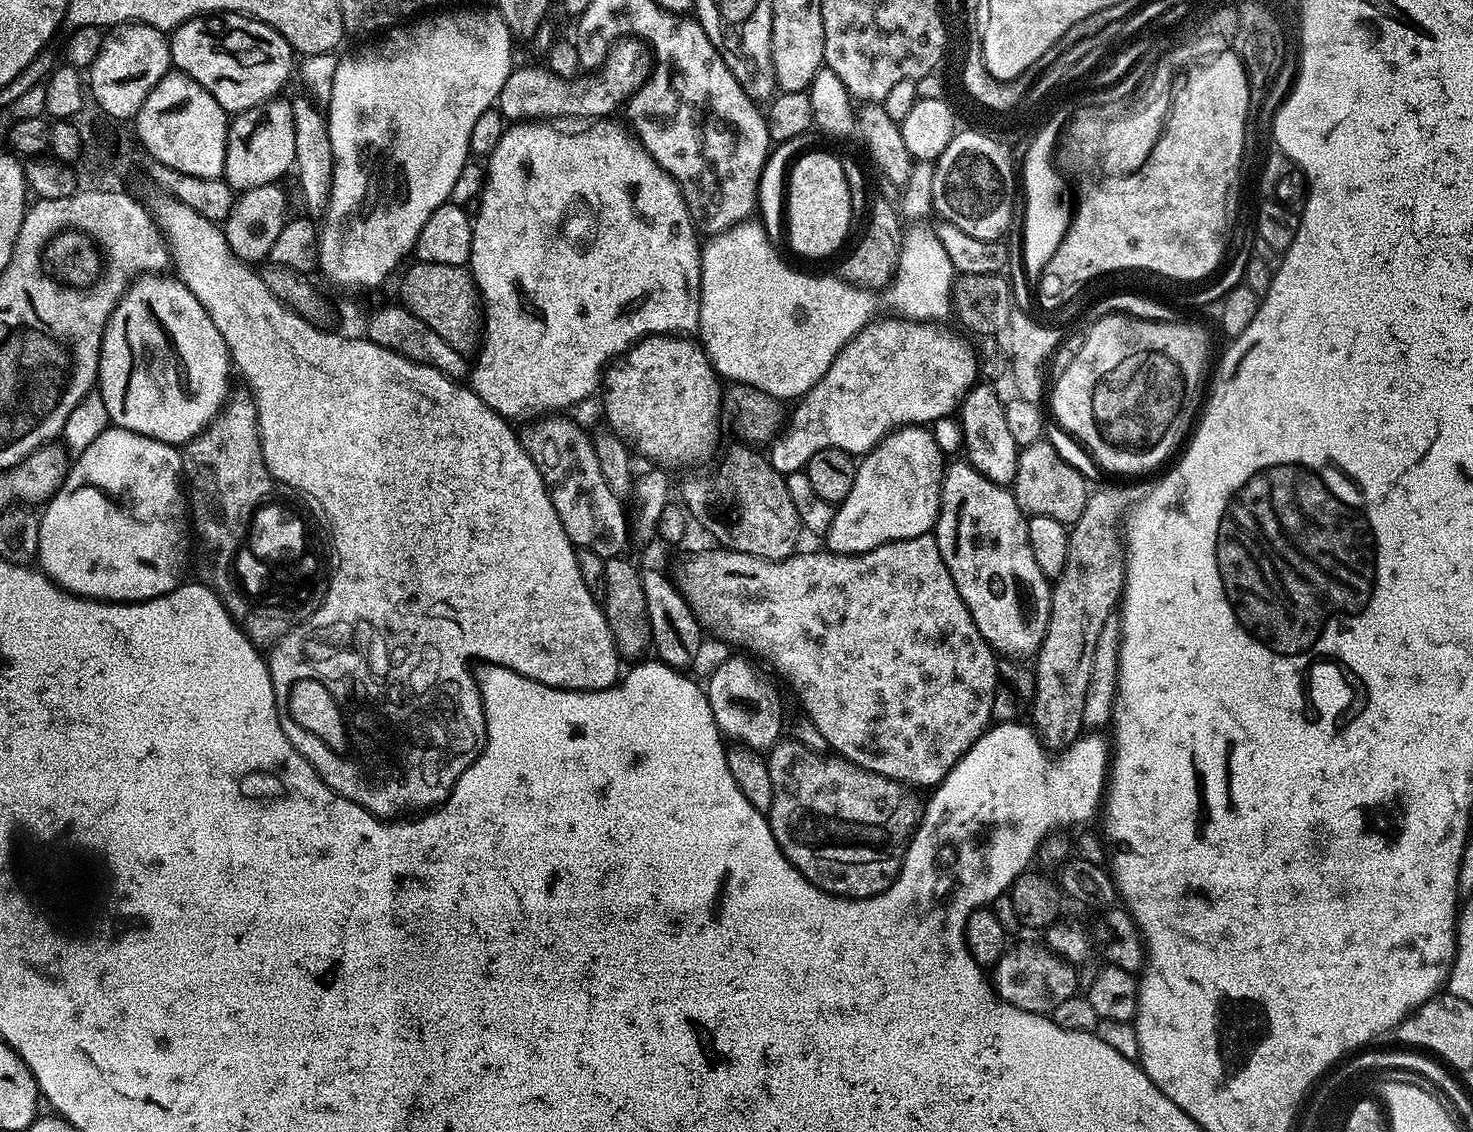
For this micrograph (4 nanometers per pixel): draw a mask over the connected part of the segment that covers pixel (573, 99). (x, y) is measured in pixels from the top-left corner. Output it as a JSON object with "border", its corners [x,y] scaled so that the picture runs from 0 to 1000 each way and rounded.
{"border":[[[423,33],[413,42],[407,59],[400,63],[399,65],[392,65],[388,69],[379,67],[373,63],[371,58],[367,60],[348,59],[348,64],[344,69],[344,76],[341,76],[338,96],[343,107],[345,108],[372,108],[374,102],[402,102],[399,104],[413,104],[416,102],[418,95],[426,93],[432,80],[440,72],[443,66],[444,50],[441,40],[438,36],[430,33]]]}

